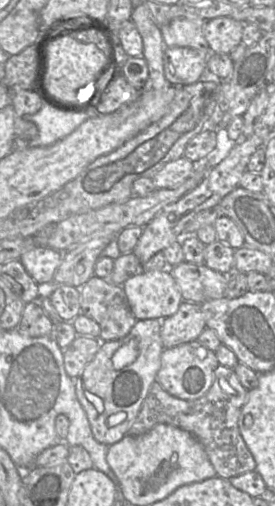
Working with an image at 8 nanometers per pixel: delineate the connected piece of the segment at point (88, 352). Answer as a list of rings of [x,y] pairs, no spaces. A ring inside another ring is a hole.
[[[77,336],[63,349],[64,368],[68,376],[76,378],[94,358],[101,344],[99,337]]]

